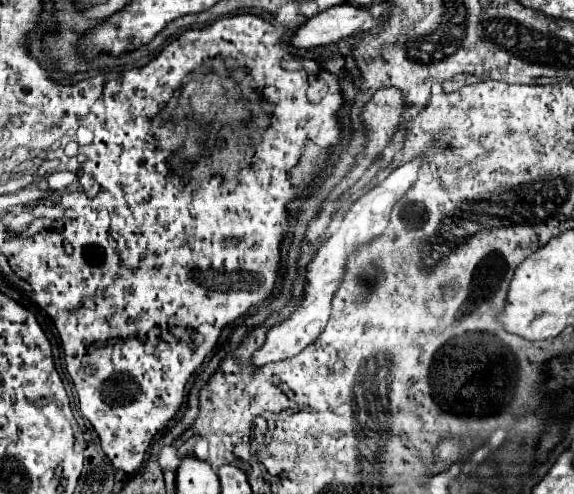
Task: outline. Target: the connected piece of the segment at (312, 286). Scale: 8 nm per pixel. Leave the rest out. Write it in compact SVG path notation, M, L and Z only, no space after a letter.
M419 160L399 166L381 184L371 188L357 202L353 202L353 206L343 216L341 228L319 248L315 260L307 264L307 268L305 268L303 302L299 306L295 306L295 310L285 320L273 324L269 328L269 332L265 334L265 342L261 344L261 348L257 348L253 352L251 364L255 368L263 368L269 362L279 362L279 360L285 360L285 358L293 358L295 354L299 354L305 346L309 346L311 340L315 340L325 330L325 324L327 324L329 312L331 312L329 310L331 308L331 298L333 298L333 292L339 286L339 278L343 276L345 258L351 252L355 252L363 242L369 242L377 234L383 234L383 230L389 226L391 206L409 190L409 186L415 184L417 168L419 168Z

